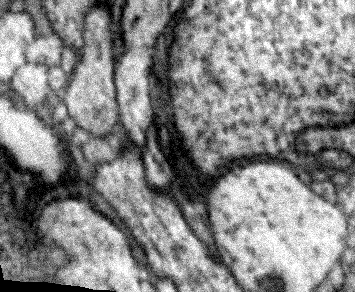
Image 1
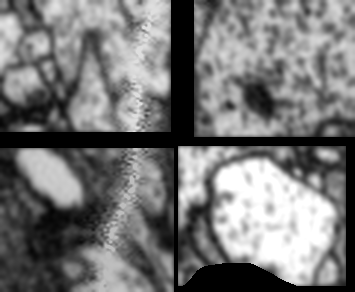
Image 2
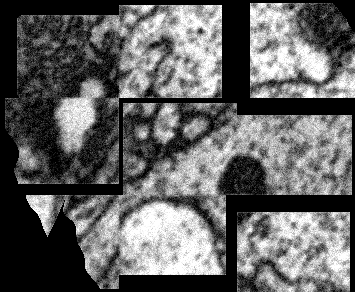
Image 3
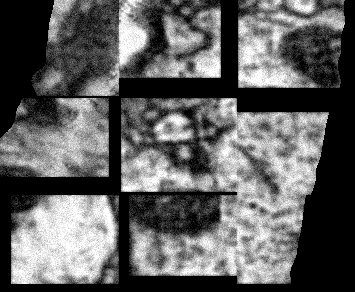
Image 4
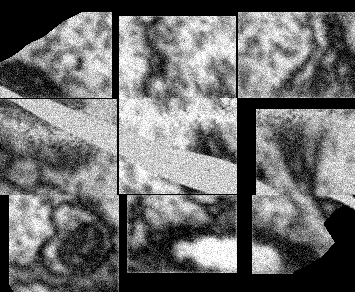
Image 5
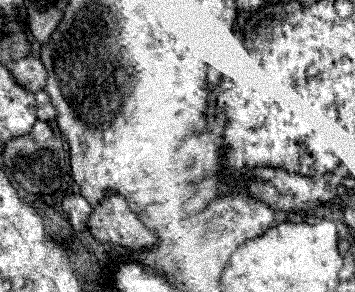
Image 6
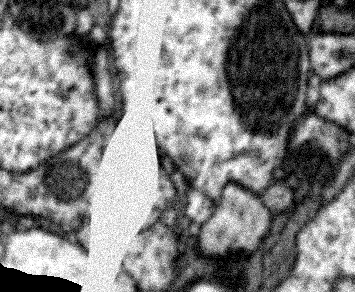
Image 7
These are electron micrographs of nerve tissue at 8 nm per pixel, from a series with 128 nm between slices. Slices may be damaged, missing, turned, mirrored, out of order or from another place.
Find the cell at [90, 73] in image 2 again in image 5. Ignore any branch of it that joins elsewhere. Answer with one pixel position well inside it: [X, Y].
[162, 208]

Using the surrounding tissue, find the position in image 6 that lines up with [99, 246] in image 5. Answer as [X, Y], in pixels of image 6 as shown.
[49, 169]

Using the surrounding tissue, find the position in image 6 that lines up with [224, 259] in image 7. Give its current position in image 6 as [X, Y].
[148, 274]

